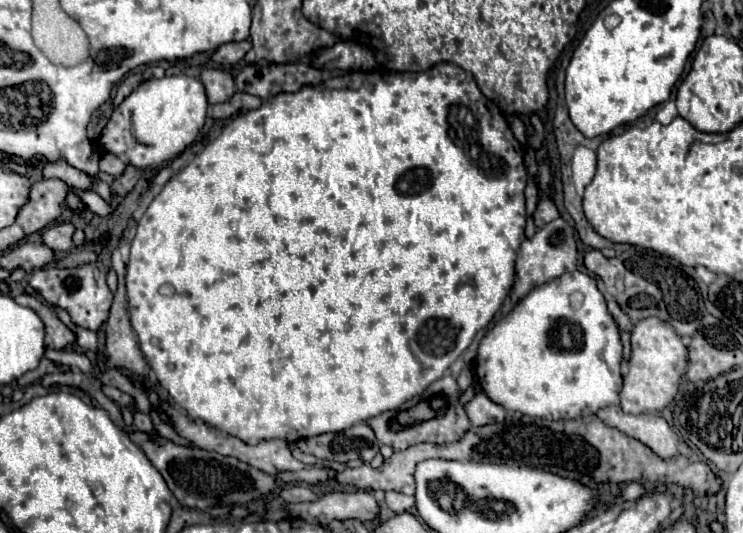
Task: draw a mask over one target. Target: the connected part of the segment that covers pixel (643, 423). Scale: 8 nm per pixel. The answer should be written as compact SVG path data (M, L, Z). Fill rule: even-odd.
M618 406L600 408L596 416L612 426L618 428L622 434L640 440L648 448L652 448L660 458L672 458L678 454L678 436L672 432L668 422L658 414L624 414Z

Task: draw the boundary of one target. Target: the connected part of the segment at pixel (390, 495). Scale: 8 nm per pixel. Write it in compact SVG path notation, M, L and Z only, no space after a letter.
M394 490L386 492L386 498L384 500L386 500L386 506L392 512L396 512L396 514L406 512L408 508L414 506L414 496L406 496L406 494L400 494L400 492L394 492Z

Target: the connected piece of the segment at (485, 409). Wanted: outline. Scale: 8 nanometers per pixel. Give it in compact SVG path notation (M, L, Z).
M478 392L468 404L464 404L464 410L472 422L472 426L484 426L494 424L506 418L506 410L498 404L494 404L486 394Z

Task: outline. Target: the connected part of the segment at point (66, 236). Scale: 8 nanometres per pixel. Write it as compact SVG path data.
M70 222L54 224L42 232L42 242L54 252L60 252L60 250L66 252L72 248L72 234L74 234L74 226Z

